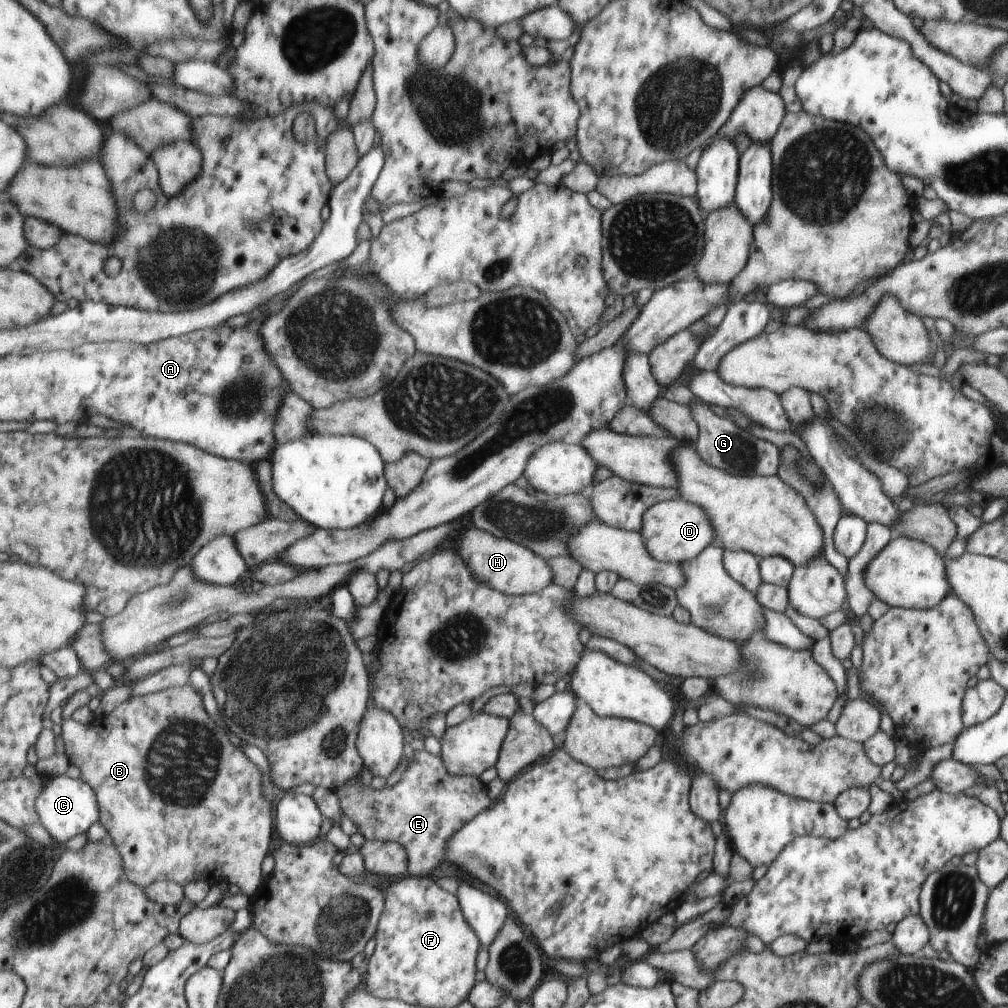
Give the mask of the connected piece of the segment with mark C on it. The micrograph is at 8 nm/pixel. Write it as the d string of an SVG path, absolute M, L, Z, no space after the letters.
M62 775L47 780L44 794L38 800L38 810L42 817L42 824L51 832L51 835L60 843L70 842L72 838L87 833L96 822L101 822L102 810L98 802L98 794L92 785L82 776L70 778Z

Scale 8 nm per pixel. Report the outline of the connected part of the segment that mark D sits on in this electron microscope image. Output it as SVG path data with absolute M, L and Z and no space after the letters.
M678 496L671 501L661 501L647 510L644 525L638 532L646 542L650 554L665 563L690 561L716 541L716 528L706 510Z

